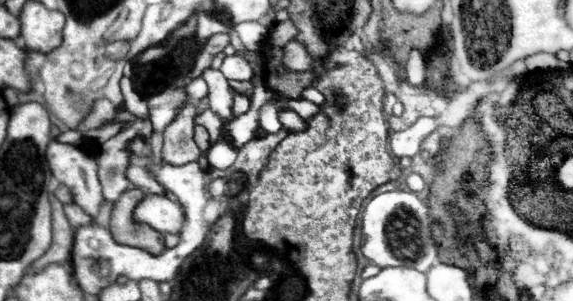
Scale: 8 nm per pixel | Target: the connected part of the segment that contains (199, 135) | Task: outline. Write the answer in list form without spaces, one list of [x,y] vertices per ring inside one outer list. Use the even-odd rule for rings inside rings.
[[[194,125],[194,141],[200,147],[202,153],[206,153],[210,149],[210,141],[208,141],[208,131],[202,125]]]

